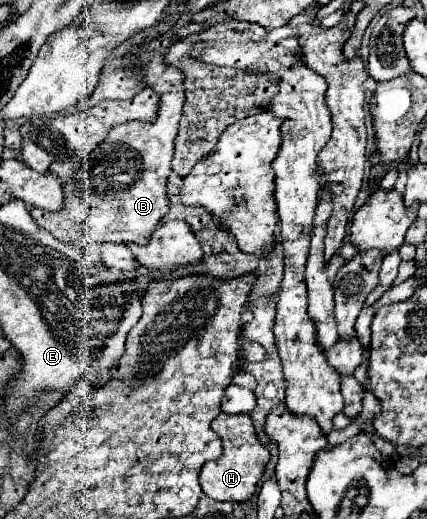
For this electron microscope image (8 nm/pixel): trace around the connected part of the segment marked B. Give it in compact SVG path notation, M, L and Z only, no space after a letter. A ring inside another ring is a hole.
M147 53L143 57L143 69L145 81L151 89L155 89L161 95L159 105L159 117L155 123L141 123L141 121L129 121L119 127L113 127L107 139L91 153L101 155L99 161L93 167L81 169L75 177L61 177L65 183L65 207L57 213L47 213L41 209L31 209L31 217L37 221L39 227L47 229L55 239L61 243L77 247L89 265L103 267L99 255L101 243L149 243L155 227L159 221L169 213L169 199L167 199L167 177L171 173L171 155L173 155L173 141L177 137L177 125L181 119L181 109L185 101L185 75L181 69L165 65L163 53Z

